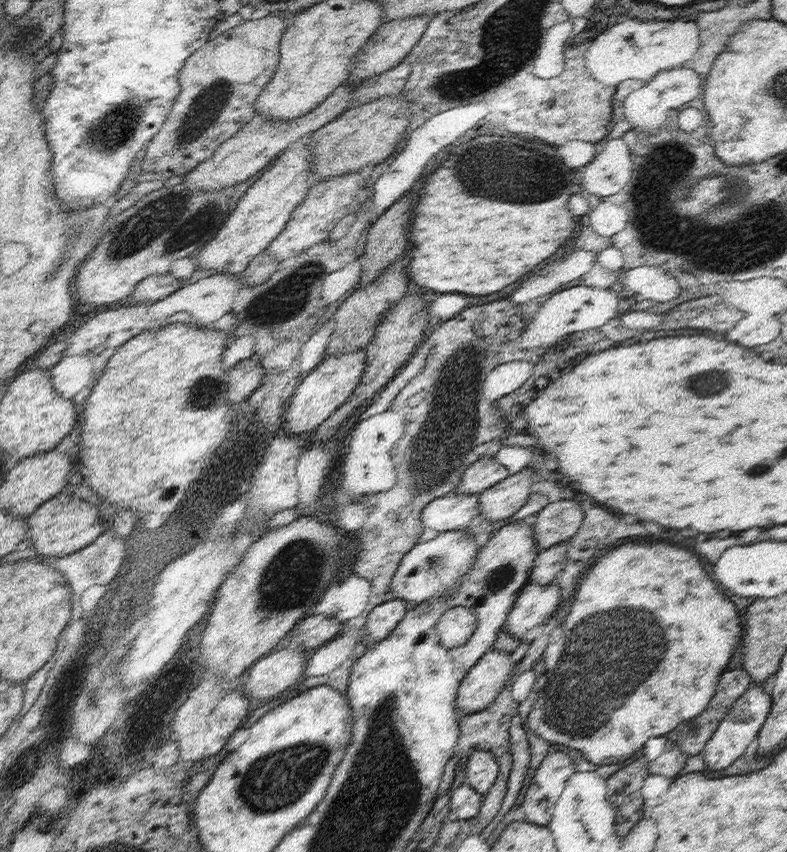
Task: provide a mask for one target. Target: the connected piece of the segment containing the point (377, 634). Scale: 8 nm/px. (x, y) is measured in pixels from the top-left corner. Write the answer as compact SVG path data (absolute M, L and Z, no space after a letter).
M402 599L384 601L370 611L365 630L374 640L384 640L398 626L407 612L407 602Z

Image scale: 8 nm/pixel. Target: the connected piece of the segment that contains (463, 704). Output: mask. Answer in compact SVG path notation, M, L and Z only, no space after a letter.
M490 648L468 671L457 690L455 707L457 718L484 710L516 672L510 652Z

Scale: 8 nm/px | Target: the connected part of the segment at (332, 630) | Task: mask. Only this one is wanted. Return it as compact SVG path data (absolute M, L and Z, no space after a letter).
M318 614L302 619L296 627L296 635L291 640L294 645L304 648L318 648L329 640L334 639L343 629L338 619Z

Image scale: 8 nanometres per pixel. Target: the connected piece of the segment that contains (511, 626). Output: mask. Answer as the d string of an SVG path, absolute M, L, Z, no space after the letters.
M527 582L519 592L514 608L507 616L505 627L511 636L524 639L526 632L538 624L547 623L561 602L558 585Z

